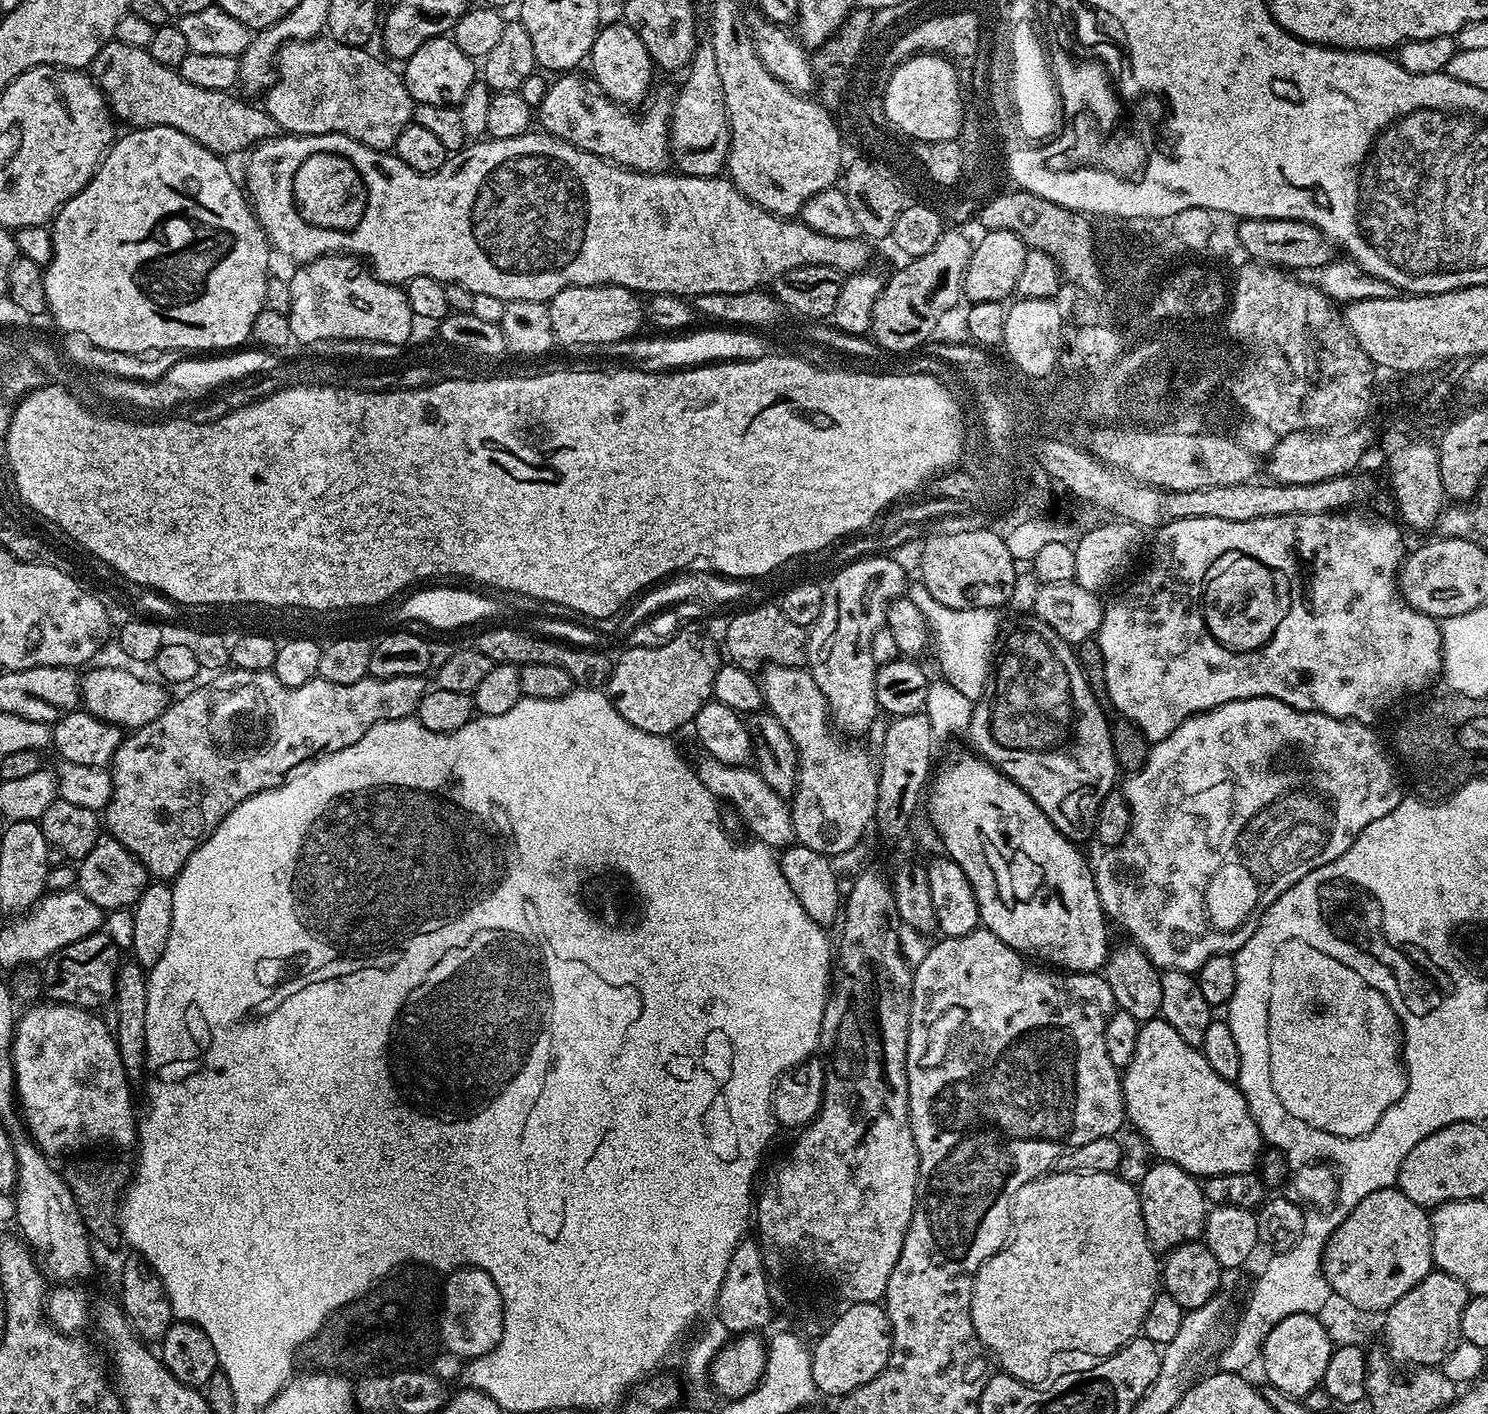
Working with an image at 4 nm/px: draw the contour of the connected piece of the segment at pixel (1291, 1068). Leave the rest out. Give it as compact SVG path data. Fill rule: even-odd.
M1301 940L1282 942L1272 953L1272 969L1270 970L1270 1010L1266 1023L1266 1033L1270 1038L1270 1082L1274 1086L1274 1094L1294 1118L1302 1118L1310 1126L1318 1130L1326 1130L1331 1136L1364 1136L1374 1130L1376 1123L1382 1118L1384 1111L1391 1104L1398 1102L1408 1085L1408 1078L1402 1059L1402 1033L1400 1019L1394 1014L1390 1002L1378 990L1374 990L1350 966L1342 966L1338 958L1330 958L1330 954L1322 954L1322 950L1314 950Z

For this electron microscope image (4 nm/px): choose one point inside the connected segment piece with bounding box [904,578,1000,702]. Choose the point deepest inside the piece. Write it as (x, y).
(963, 637)

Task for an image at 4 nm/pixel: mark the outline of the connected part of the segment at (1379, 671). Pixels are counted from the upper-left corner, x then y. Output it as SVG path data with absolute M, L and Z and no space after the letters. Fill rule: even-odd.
M1355 511L1290 514L1258 518L1250 522L1230 522L1226 518L1182 518L1161 523L1154 532L1156 537L1152 540L1148 569L1117 600L1104 604L1104 617L1100 623L1098 639L1106 670L1107 699L1112 700L1113 706L1117 708L1115 711L1128 720L1133 720L1149 742L1166 738L1183 720L1189 720L1200 712L1209 712L1212 708L1235 700L1249 700L1259 696L1274 698L1303 712L1321 712L1339 720L1356 720L1360 724L1372 726L1395 700L1402 699L1407 692L1420 692L1423 688L1430 687L1438 680L1444 666L1442 634L1437 617L1414 610L1414 606L1410 606L1400 593L1398 577L1406 555L1403 536L1405 533L1399 523L1391 524L1390 521L1384 520L1381 524L1371 524L1352 512ZM1286 586L1292 586L1294 590L1302 588L1302 596L1306 596L1306 602L1290 602L1292 606L1288 606L1286 602L1284 608L1278 608L1276 594L1280 592L1276 590Z

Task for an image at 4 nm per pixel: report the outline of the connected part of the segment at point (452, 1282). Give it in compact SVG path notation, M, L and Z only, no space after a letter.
M453 1268L442 1285L442 1315L438 1320L438 1336L443 1347L463 1358L485 1356L502 1338L504 1307L496 1280L481 1268Z

